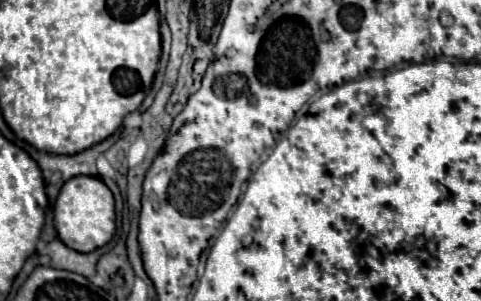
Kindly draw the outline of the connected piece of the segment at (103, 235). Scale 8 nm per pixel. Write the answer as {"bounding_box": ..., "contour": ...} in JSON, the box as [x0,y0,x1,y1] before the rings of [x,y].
{"bounding_box":[53,177,115,253],"contour":[[[73,177],[67,181],[59,191],[53,213],[59,239],[79,253],[91,253],[99,249],[115,235],[115,199],[109,187],[97,177]]]}

